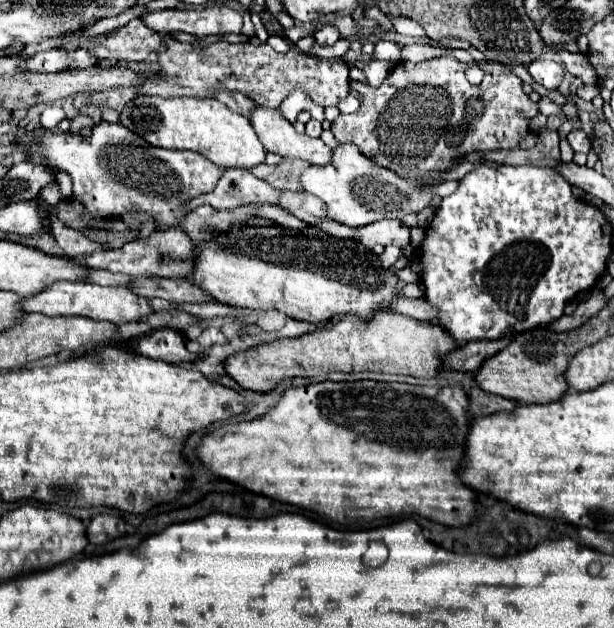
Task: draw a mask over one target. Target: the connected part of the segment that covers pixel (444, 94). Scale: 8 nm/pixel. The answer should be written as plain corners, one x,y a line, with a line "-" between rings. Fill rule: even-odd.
436,57
436,59
430,59
430,61
422,61
422,63
406,63
406,61
400,61
400,63
396,63
396,65
392,67
390,75
384,79
384,83
382,83
380,87
370,87
370,85
364,85
364,83
360,83
360,81
350,81
350,89
354,89
354,91
360,93
362,105
360,105
360,109
358,109
356,113
352,113
352,115
340,115
340,117
332,123
332,133
334,133
334,137
338,139
338,143
346,143
346,141
356,143
356,147
360,149
362,155
366,155
368,159
376,161
376,163
382,165
382,167
388,167
390,171
398,173
400,177
402,177
402,175
408,175
408,177
404,177
404,179
408,179
410,183
414,183
414,185
418,185
418,187
436,185
436,183
432,181
432,179
436,179
436,177
432,177
432,175
438,175
438,173
444,173
444,171
452,169
452,165
454,165
462,155
466,155
466,153
472,153
472,151
492,151
492,149
516,149
516,147
520,145
520,139
528,133
528,123
530,123
530,119
538,113
538,105
532,103
530,97
522,91
522,81
520,81
520,77
516,77
516,75
512,73
510,67
506,67
506,65
502,65
502,63
492,63
492,61
488,61
488,73
486,73
486,77
484,77
484,81
482,81
480,85
470,85
470,83
468,83
468,79
464,77
466,67
468,67
466,63
462,63
462,61
458,61
458,59
454,59
454,57

